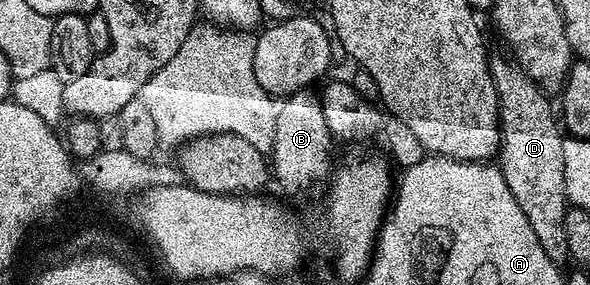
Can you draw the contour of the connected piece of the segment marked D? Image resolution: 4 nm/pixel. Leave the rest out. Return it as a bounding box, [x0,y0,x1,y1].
[490,56,570,266]

